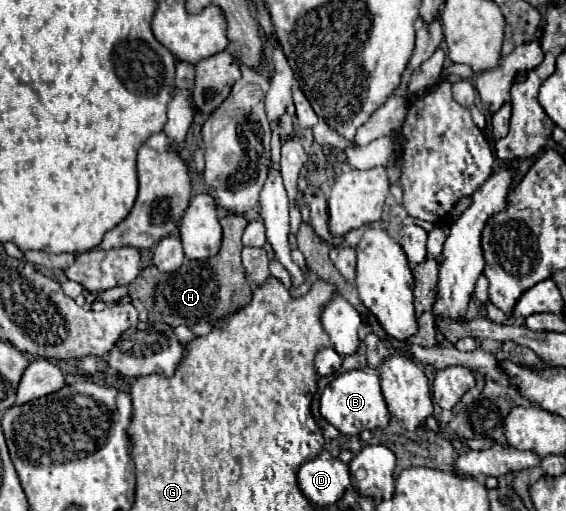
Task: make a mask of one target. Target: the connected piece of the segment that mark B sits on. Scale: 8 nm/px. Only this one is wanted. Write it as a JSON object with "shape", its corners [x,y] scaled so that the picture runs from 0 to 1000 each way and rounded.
{"shape":[[[652,724],[606,728],[588,748],[581,748],[571,771],[564,775],[564,806],[581,830],[588,830],[599,845],[617,853],[631,853],[641,841],[680,838],[687,830],[687,802],[673,767],[670,732]]]}

